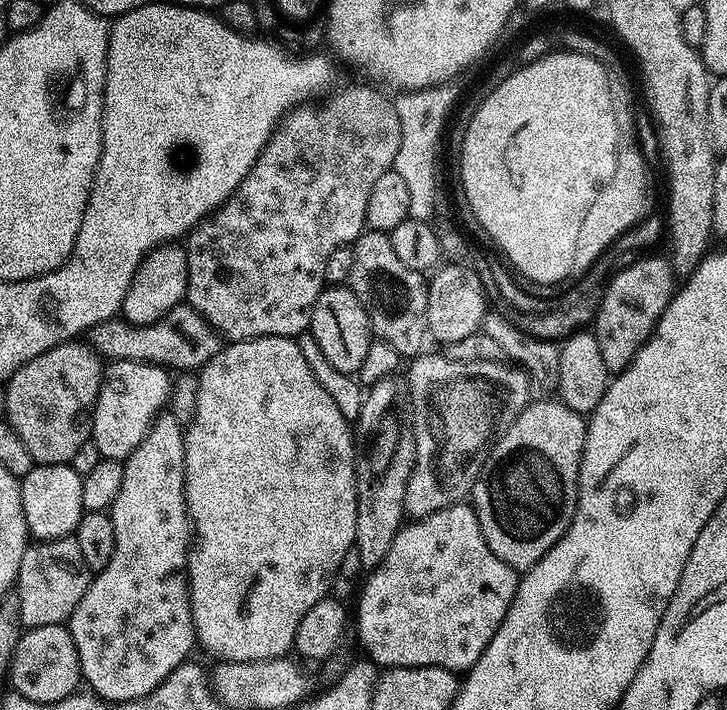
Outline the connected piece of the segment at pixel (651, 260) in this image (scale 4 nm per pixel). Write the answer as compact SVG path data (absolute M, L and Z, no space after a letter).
M644 254L641 260L636 260L633 264L628 264L624 269L621 270L620 273L617 274L616 277L613 278L612 281L608 284L608 289L603 289L602 295L600 297L600 309L596 312L596 318L594 321L594 334L598 338L598 346L602 349L602 359L605 360L606 366L608 367L609 373L615 374L617 372L621 372L626 366L630 366L630 362L634 358L634 354L638 354L638 350L643 344L648 341L650 338L650 334L654 330L654 326L658 322L658 318L664 313L668 308L668 303L672 301L673 295L678 287L678 276L673 272L672 261L670 259L665 258L664 256L648 256L652 254Z

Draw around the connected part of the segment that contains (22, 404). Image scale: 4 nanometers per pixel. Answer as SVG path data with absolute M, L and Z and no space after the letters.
M79 339L54 346L38 358L30 358L6 381L6 419L26 442L37 465L67 464L82 442L92 435L92 411L104 381L105 361L92 345Z

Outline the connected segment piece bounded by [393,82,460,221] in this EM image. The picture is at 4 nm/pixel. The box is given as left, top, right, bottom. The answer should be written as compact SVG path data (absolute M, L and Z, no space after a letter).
M453 83L436 84L434 87L409 89L399 93L393 104L398 122L401 123L401 145L393 164L393 171L405 179L410 191L409 217L414 220L431 221L436 212L436 194L438 192L438 146L440 134L444 128L448 110L457 105L460 93Z

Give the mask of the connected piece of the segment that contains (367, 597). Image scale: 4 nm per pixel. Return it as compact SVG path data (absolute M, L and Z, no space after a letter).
M471 503L452 504L448 508L432 512L428 516L413 519L401 527L400 533L394 538L394 546L390 546L389 552L386 553L386 558L382 558L378 567L371 569L367 573L366 579L359 585L358 595L354 600L354 605L356 604L354 628L356 624L356 636L360 639L361 646L364 647L363 655L381 669L438 666L457 674L463 673L472 668L474 662L478 662L482 650L486 650L486 646L490 646L490 638L494 638L498 626L502 626L502 618L506 618L506 610L510 610L510 602L514 602L517 583L516 569L506 562L502 562L502 558L498 558L498 554L494 554L494 550L490 550L490 546L482 534L482 526L476 517L476 509L472 507Z

